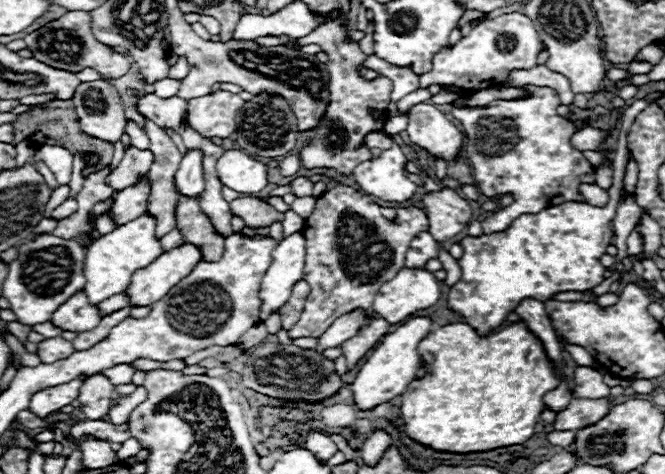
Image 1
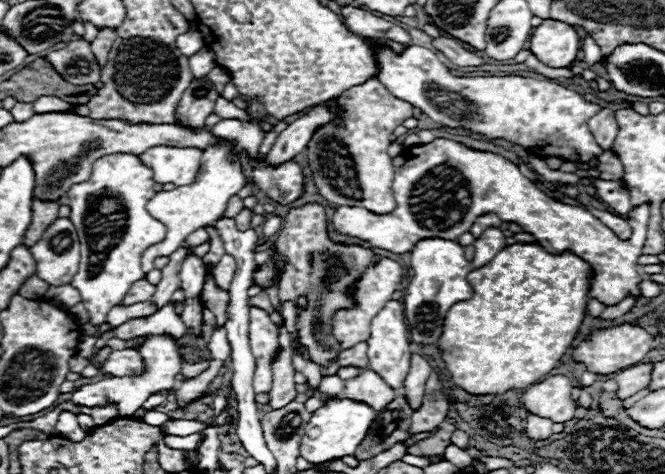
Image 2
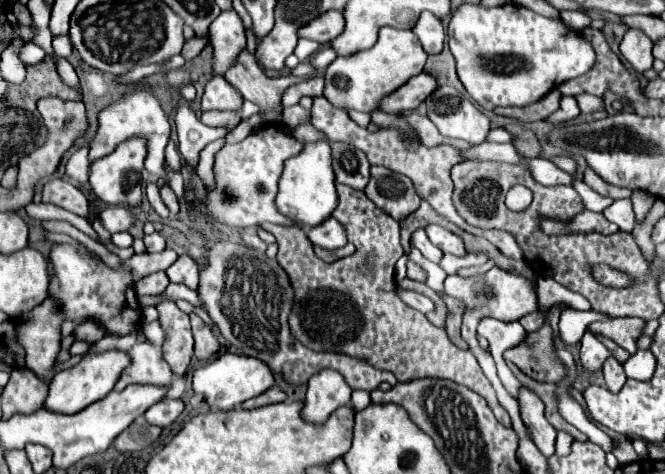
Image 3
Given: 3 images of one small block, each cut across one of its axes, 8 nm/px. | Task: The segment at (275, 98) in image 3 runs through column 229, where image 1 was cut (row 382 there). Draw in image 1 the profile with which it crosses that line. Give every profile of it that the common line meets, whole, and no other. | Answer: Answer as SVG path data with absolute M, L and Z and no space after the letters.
M72 380L68 384L60 384L60 386L52 386L36 392L30 402L30 412L34 412L40 418L46 418L48 414L60 410L62 406L72 404L72 400L78 398L80 384L82 380Z

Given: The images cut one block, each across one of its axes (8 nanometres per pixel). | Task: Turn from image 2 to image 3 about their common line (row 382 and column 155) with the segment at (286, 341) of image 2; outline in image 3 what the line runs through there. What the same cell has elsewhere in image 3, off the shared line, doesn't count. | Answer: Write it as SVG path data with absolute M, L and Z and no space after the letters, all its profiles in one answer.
M166 272L148 274L136 282L136 294L138 296L156 296L156 294L162 294L168 284L170 284L170 280L168 280Z

